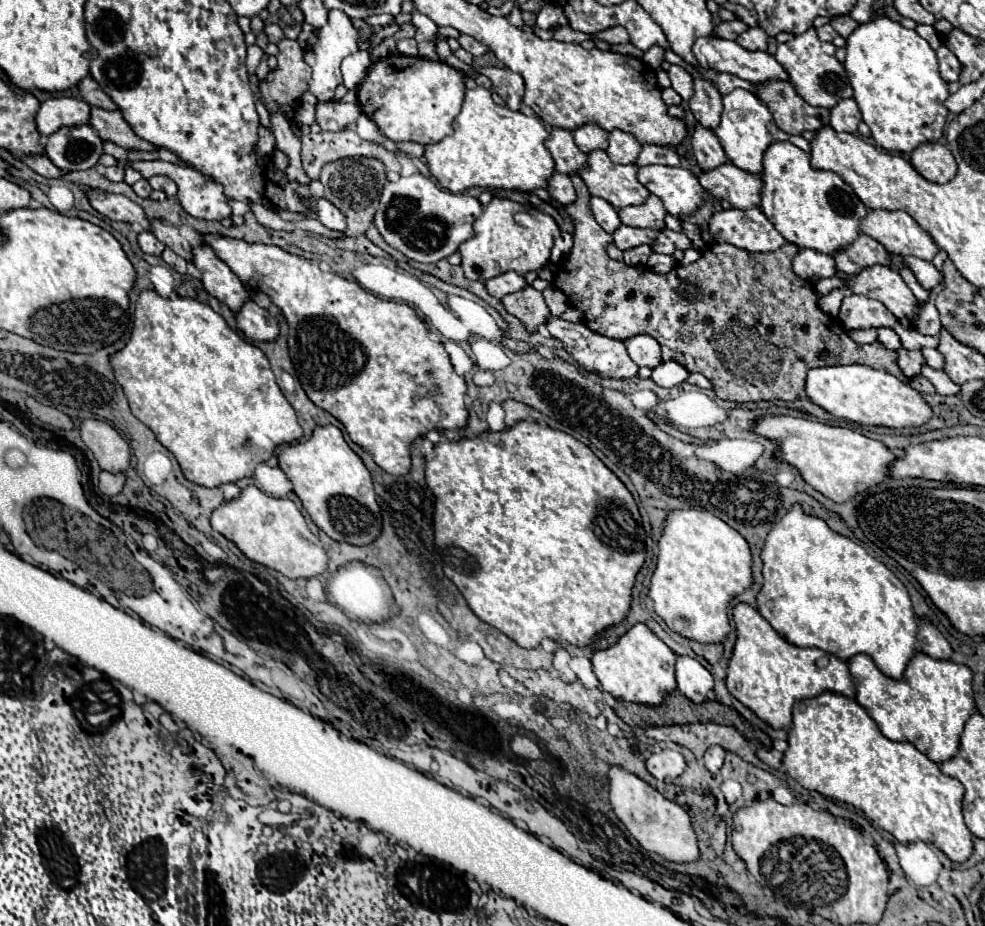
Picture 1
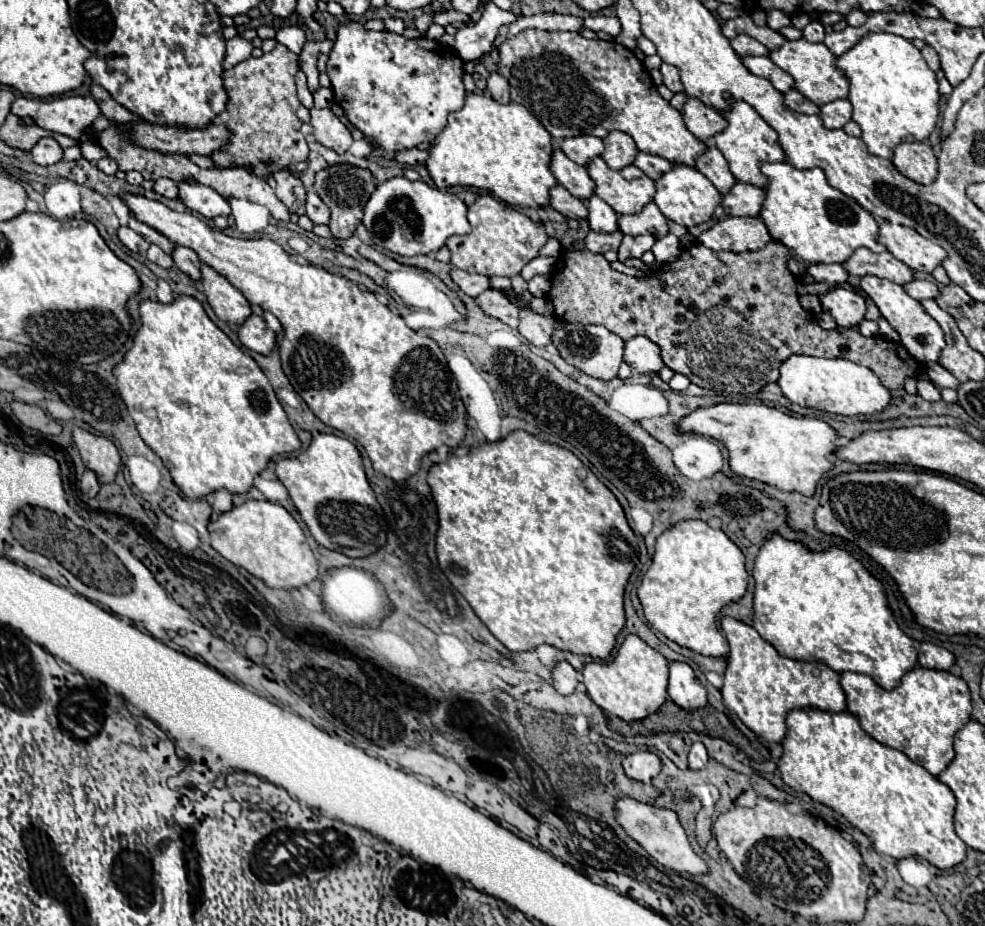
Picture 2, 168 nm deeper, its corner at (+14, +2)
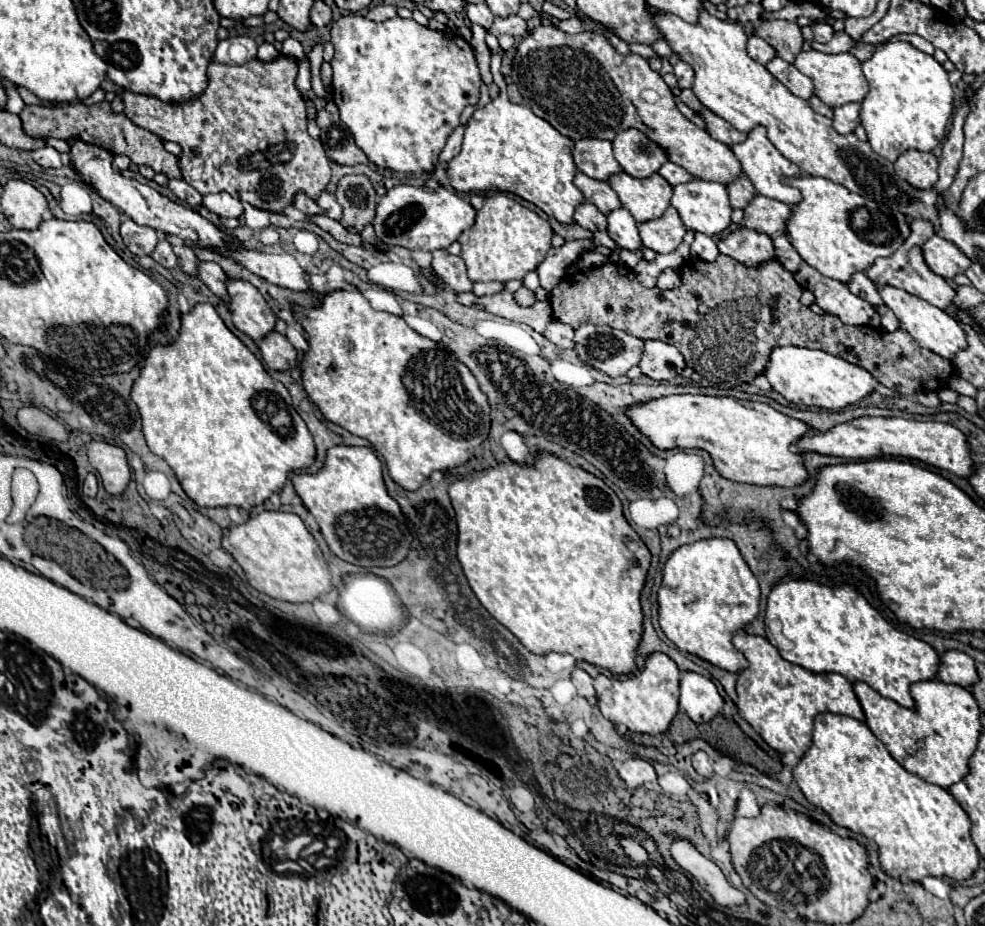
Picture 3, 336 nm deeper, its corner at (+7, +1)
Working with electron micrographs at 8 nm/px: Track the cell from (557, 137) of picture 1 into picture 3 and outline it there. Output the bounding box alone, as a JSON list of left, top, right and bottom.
[573,173,621,213]

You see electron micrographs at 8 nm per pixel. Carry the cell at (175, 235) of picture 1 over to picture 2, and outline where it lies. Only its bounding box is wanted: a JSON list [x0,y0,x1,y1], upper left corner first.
[172,246,202,282]

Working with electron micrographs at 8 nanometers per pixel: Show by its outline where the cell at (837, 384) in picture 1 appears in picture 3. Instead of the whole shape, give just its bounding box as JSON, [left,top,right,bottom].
[765,347,879,411]

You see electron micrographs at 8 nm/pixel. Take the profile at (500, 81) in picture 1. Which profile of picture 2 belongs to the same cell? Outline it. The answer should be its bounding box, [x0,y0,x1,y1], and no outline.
[488,74,510,104]

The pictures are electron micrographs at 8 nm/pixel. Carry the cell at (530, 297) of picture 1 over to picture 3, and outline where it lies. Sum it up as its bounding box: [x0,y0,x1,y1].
[543,319,573,349]

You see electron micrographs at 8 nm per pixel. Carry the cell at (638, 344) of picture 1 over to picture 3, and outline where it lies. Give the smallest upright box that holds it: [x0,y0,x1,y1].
[639,339,685,381]

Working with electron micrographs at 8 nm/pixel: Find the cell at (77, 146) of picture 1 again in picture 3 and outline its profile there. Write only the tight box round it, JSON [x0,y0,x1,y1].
[31,145,61,167]

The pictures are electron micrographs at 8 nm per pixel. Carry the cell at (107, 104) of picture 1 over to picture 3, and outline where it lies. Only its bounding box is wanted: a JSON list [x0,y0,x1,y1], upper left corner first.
[121,55,331,213]

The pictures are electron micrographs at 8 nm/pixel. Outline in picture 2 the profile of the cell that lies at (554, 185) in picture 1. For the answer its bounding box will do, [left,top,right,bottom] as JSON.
[550,184,588,220]

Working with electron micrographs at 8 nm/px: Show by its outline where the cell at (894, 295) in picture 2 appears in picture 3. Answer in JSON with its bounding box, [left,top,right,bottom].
[879,285,967,359]

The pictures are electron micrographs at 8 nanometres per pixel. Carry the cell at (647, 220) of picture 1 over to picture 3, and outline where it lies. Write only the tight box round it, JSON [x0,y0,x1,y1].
[639,207,685,253]

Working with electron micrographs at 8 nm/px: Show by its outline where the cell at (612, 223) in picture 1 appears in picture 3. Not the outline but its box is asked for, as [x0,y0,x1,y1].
[607,209,641,249]

